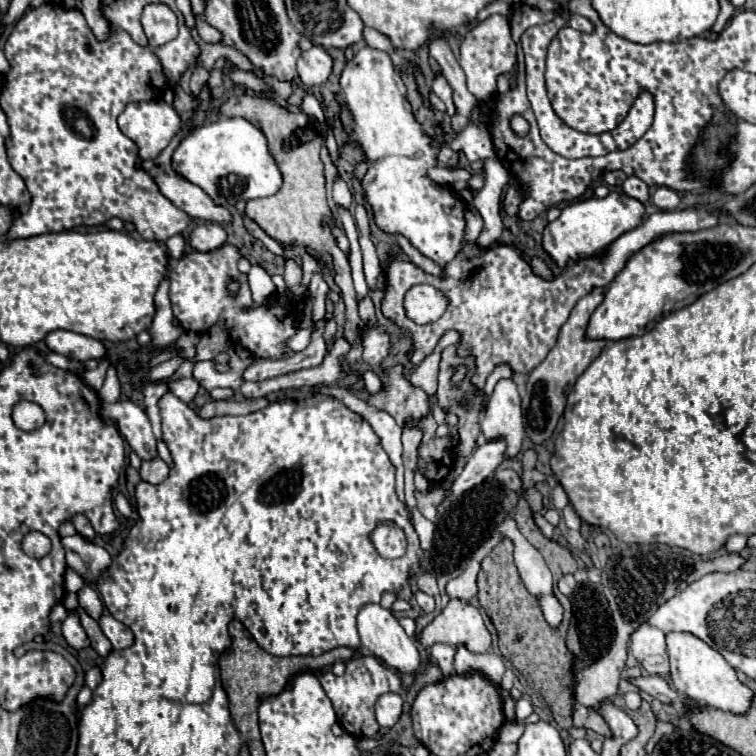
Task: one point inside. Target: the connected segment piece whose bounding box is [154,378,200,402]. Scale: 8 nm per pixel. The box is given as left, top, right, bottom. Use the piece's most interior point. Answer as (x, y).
(185, 388)

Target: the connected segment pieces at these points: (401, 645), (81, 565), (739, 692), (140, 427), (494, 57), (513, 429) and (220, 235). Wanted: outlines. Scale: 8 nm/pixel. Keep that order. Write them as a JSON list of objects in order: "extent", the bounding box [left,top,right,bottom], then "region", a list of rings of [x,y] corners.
[{"extent":[358,604,422,674],"region":[[[368,604],[358,614],[358,632],[362,638],[362,646],[366,646],[376,658],[380,658],[386,666],[398,670],[400,674],[416,674],[422,668],[418,644],[406,636],[398,620],[392,616],[390,610],[382,608],[380,604]]]},{"extent":[62,536,112,582],"region":[[[82,536],[62,538],[68,568],[78,572],[86,582],[96,582],[98,576],[112,564],[112,556],[98,544],[86,542]]]},{"extent":[666,632,754,714],"region":[[[668,632],[666,634],[666,652],[670,660],[670,682],[672,686],[686,694],[688,698],[734,714],[744,714],[750,708],[750,700],[754,692],[742,684],[734,672],[734,668],[722,658],[722,654],[710,648],[700,638],[690,632]]]},{"extent":[102,400,158,460],"region":[[[130,400],[114,402],[114,404],[102,404],[102,414],[116,422],[120,434],[126,438],[130,448],[142,460],[152,460],[158,456],[156,438],[152,434],[150,420],[140,406],[136,406]]]},{"extent":[460,14,516,102],"region":[[[492,14],[484,22],[476,24],[476,28],[464,34],[460,44],[460,66],[468,80],[468,90],[480,100],[486,102],[496,94],[496,76],[506,74],[516,64],[516,44],[510,36],[510,24],[504,16]]]},{"extent":[480,380,524,460],"region":[[[500,380],[496,384],[480,426],[486,440],[502,438],[506,442],[504,456],[508,460],[520,454],[524,440],[524,424],[522,424],[520,394],[512,380]]]},{"extent":[188,224,226,252],"region":[[[202,224],[190,232],[188,242],[196,252],[210,252],[226,242],[226,232],[218,224]]]}]

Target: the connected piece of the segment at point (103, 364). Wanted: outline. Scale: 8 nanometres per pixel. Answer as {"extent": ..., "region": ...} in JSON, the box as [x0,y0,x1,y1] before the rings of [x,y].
{"extent":[82,358,110,390],"region":[[[102,358],[100,360],[100,364],[94,368],[94,370],[88,370],[88,372],[84,372],[82,374],[82,378],[84,378],[84,382],[92,388],[92,390],[100,390],[102,388],[102,382],[104,382],[104,376],[106,376],[106,368],[110,366],[110,360],[108,358]]]}

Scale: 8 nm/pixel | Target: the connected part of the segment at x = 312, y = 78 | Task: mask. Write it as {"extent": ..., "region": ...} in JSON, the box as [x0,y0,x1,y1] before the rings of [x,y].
{"extent":[298,46,332,86],"region":[[[312,46],[298,58],[298,76],[304,86],[320,86],[332,74],[332,58],[322,46]]]}

